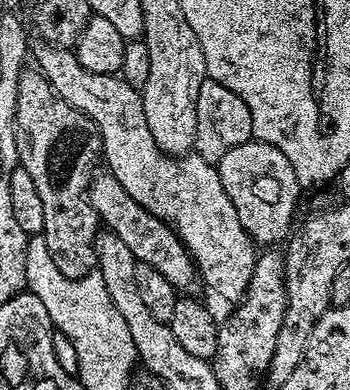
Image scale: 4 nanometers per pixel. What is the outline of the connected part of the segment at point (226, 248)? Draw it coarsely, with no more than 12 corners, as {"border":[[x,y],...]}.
{"border":[[38,40],[36,68],[101,133],[107,172],[240,302],[258,250],[214,162],[155,143],[120,75]]}

